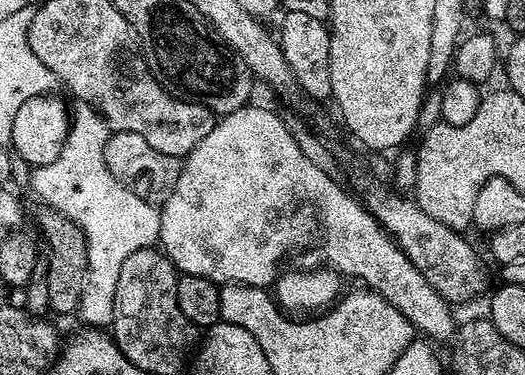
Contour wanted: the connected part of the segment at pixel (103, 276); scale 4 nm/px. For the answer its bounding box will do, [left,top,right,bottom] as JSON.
[49,101,162,329]

